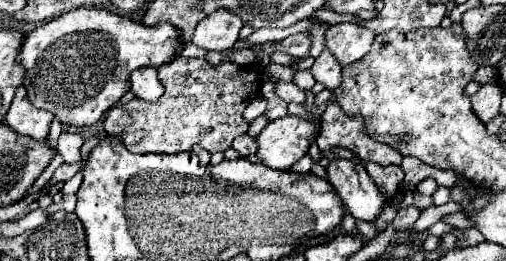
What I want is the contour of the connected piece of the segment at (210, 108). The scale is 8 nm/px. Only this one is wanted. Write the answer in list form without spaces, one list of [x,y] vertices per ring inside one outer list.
[[[177,56],[161,66],[161,84],[165,88],[165,94],[157,102],[145,102],[133,98],[127,104],[113,106],[103,120],[103,128],[107,130],[107,134],[121,136],[125,148],[135,154],[149,154],[149,152],[181,154],[189,152],[195,144],[215,154],[215,152],[225,152],[231,146],[233,138],[247,132],[249,122],[243,118],[243,110],[259,92],[261,70],[257,66],[237,66],[237,64],[209,66],[209,62],[205,62],[203,58]]]

